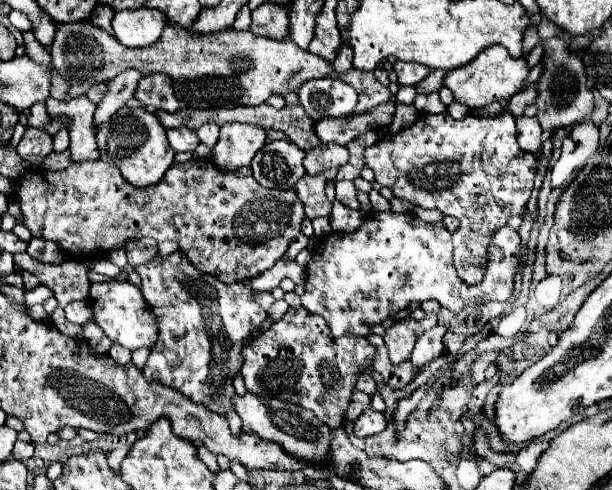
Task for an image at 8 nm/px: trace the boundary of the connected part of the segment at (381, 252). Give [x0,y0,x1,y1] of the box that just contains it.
[302,211,522,337]

